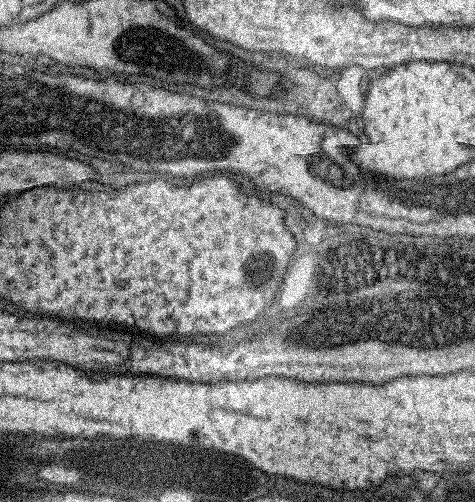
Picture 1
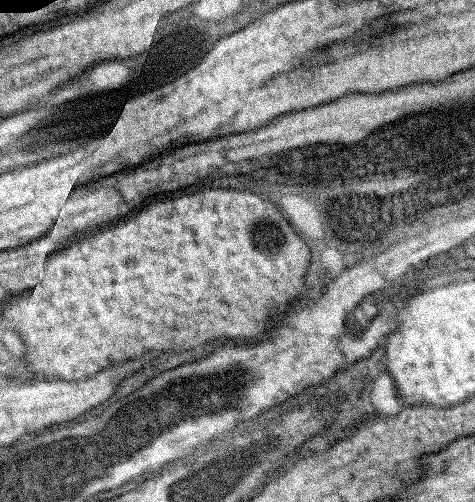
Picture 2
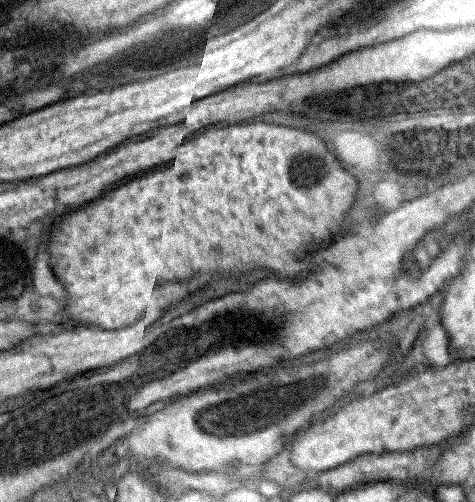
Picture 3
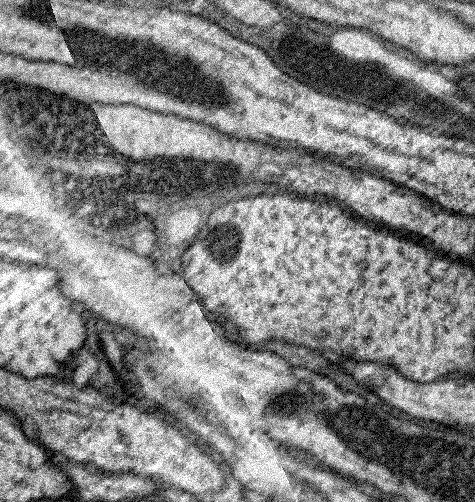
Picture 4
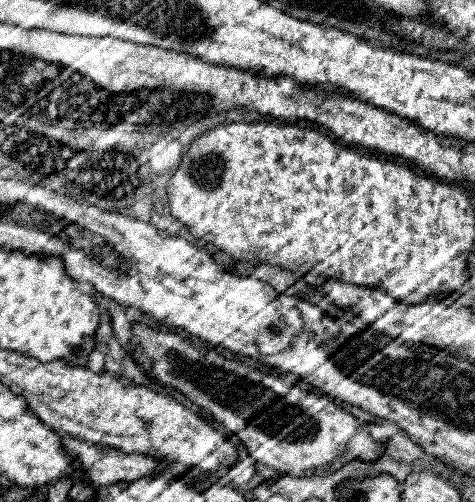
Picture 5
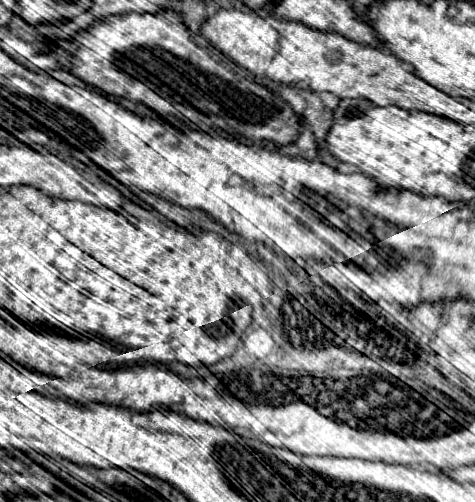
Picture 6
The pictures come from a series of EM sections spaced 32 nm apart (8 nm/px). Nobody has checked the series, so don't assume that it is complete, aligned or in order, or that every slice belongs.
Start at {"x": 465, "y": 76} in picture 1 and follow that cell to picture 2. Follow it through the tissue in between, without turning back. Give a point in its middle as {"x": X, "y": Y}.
{"x": 462, "y": 339}

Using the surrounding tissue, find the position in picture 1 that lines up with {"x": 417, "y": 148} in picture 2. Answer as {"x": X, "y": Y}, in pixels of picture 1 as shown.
{"x": 426, "y": 315}

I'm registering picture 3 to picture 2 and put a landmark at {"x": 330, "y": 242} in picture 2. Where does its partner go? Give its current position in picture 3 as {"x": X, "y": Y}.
{"x": 387, "y": 174}

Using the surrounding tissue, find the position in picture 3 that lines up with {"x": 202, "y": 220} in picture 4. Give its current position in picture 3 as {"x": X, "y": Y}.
{"x": 333, "y": 145}

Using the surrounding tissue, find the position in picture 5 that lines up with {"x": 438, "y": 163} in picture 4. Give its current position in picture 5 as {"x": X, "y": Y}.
{"x": 419, "y": 86}

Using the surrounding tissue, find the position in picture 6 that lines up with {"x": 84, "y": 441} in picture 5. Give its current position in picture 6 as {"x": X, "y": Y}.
{"x": 345, "y": 35}

